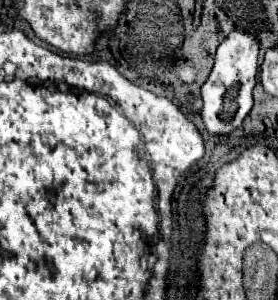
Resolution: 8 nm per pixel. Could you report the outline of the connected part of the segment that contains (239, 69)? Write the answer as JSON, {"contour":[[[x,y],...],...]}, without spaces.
{"contour":[[[232,32],[216,50],[214,68],[208,76],[208,80],[202,86],[202,120],[206,130],[212,136],[230,136],[236,128],[242,126],[244,118],[248,116],[252,108],[252,88],[256,84],[256,72],[258,72],[258,42],[242,32]]]}

